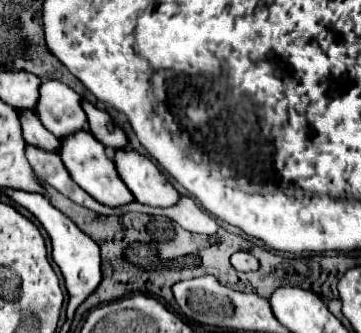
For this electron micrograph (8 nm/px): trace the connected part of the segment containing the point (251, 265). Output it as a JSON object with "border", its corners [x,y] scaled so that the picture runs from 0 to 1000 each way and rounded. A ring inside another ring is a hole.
{"border":[[[645,760],[640,766],[640,796],[657,808],[657,814],[706,814],[717,802],[712,778],[695,766],[695,760]]]}

